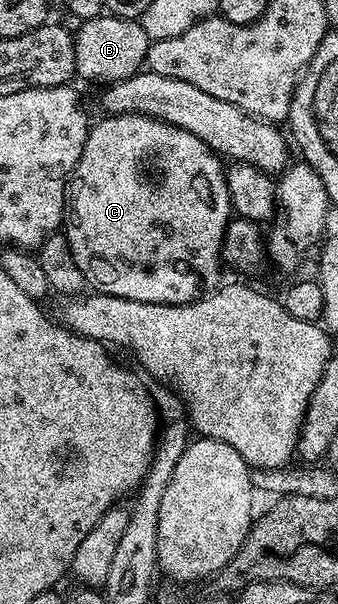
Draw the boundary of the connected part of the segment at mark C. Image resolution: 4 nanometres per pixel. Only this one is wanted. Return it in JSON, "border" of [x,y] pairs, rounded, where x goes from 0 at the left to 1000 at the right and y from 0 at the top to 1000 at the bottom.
{"border":[[[320,190],[296,205],[275,209],[254,227],[243,260],[210,286],[207,308],[195,318],[195,387],[201,404],[231,432],[231,445],[249,455],[251,470],[275,483],[337,492],[373,492],[385,498],[423,502],[577,502],[607,485],[624,483],[654,467],[651,409],[663,402],[663,387],[692,351],[675,325],[675,300],[654,258],[607,240],[574,220],[533,214],[441,190]]]}

